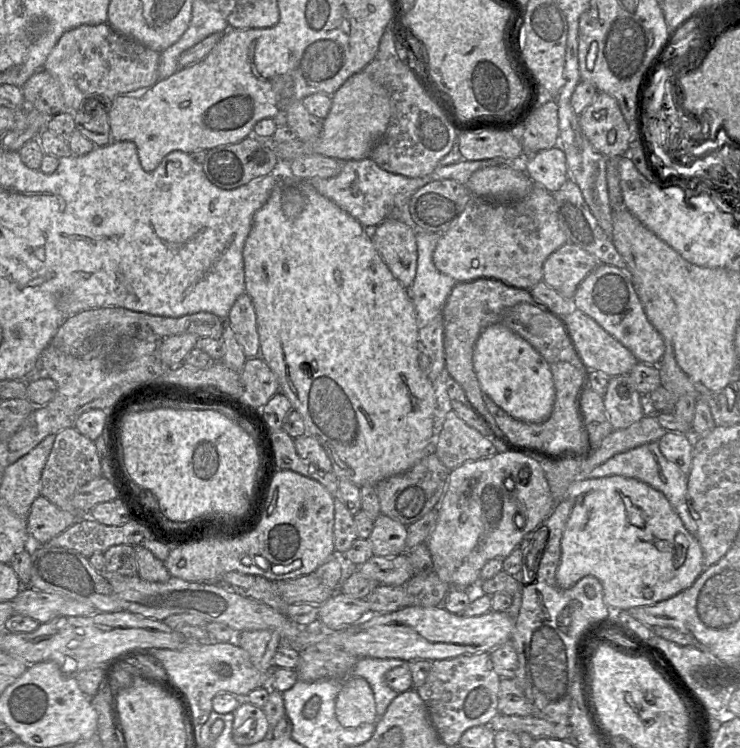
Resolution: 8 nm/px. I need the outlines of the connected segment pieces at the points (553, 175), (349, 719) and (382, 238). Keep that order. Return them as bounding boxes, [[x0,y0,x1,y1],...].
[[525,147,568,193],[335,676,377,728],[372,218,417,289]]

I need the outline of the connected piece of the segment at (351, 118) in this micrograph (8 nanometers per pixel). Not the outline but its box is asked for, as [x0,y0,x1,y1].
[264,71,391,165]

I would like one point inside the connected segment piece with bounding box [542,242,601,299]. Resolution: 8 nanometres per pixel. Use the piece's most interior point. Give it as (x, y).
(564, 269)

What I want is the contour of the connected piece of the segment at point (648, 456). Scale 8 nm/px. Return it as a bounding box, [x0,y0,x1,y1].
[585,442,697,537]

